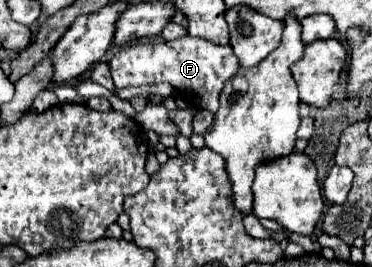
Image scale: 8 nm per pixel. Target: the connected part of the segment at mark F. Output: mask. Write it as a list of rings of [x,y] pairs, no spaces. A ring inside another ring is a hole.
[[[182,36],[174,42],[128,44],[110,60],[110,72],[116,88],[138,88],[170,82],[180,94],[190,98],[188,104],[192,104],[194,108],[206,108],[210,112],[216,112],[218,96],[224,88],[224,82],[238,72],[238,58],[234,56],[230,44],[214,44],[202,38]]]

